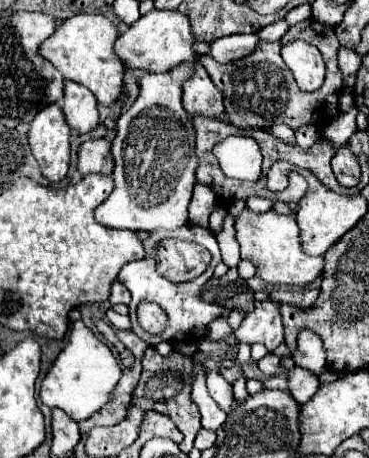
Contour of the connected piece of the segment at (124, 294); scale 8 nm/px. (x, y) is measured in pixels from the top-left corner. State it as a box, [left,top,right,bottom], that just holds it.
[109,281,131,305]

